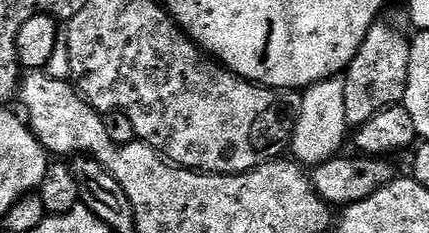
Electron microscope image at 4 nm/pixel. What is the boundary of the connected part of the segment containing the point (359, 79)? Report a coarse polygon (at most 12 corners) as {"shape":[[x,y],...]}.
{"shape":[[374,22],[344,74],[345,124],[406,96],[409,36]]}

